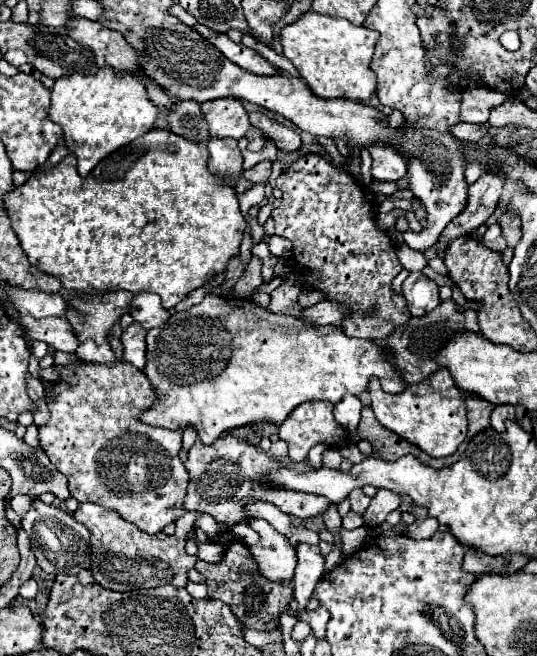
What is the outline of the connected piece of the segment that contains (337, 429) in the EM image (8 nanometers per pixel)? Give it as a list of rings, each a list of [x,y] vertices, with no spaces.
[[[316,400],[316,402],[304,402],[300,406],[296,406],[290,416],[280,424],[280,438],[288,442],[290,454],[288,458],[296,464],[304,462],[308,458],[308,452],[318,446],[318,444],[326,444],[326,448],[342,448],[348,444],[348,434],[346,430],[334,420],[332,416],[334,406],[326,400]]]

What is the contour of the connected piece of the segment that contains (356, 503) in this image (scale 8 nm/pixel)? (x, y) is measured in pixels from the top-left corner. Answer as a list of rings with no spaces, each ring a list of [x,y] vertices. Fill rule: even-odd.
[[[360,488],[350,492],[350,504],[352,504],[352,510],[354,510],[356,514],[362,514],[362,512],[366,510],[368,502],[370,502],[370,498],[368,498],[368,496],[364,496],[364,492],[362,492]]]

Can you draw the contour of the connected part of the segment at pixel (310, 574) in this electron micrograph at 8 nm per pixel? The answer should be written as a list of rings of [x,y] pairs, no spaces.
[[[298,544],[296,546],[298,566],[294,574],[294,596],[298,600],[298,610],[306,608],[316,582],[324,574],[324,556],[318,546]]]

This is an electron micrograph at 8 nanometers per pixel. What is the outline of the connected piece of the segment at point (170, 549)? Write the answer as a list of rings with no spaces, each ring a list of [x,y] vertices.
[[[80,504],[78,510],[74,512],[74,518],[82,522],[90,530],[90,544],[92,550],[96,552],[96,564],[92,564],[94,578],[100,586],[112,588],[118,592],[128,592],[132,588],[156,588],[162,584],[172,584],[172,586],[186,586],[188,582],[188,570],[194,568],[196,556],[188,556],[184,550],[187,533],[192,528],[192,520],[202,514],[199,511],[187,513],[186,525],[184,518],[176,522],[176,534],[166,536],[164,532],[158,534],[146,534],[142,532],[136,524],[124,520],[118,512],[100,508],[96,504]]]

